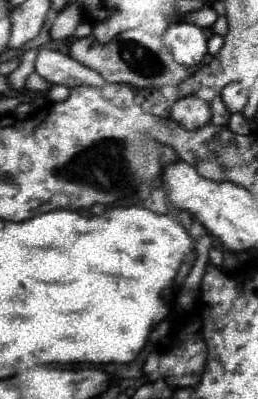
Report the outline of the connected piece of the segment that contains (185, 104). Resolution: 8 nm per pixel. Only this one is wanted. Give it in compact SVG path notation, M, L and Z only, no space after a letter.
M191 94L191 96L179 98L173 104L171 118L175 122L179 122L183 128L193 130L193 128L205 126L211 120L211 108L209 108L209 104L205 100Z

